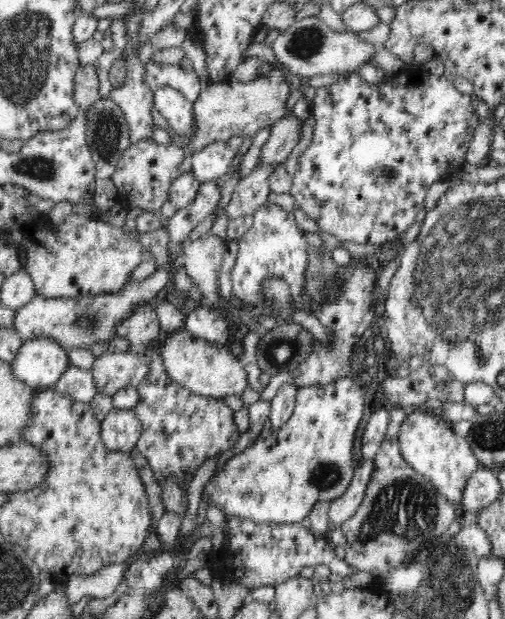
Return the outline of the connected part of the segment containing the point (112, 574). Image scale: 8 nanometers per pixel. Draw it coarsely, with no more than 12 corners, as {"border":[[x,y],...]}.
{"border":[[126,561],[93,575],[70,575],[67,602],[109,597],[129,569]]}

